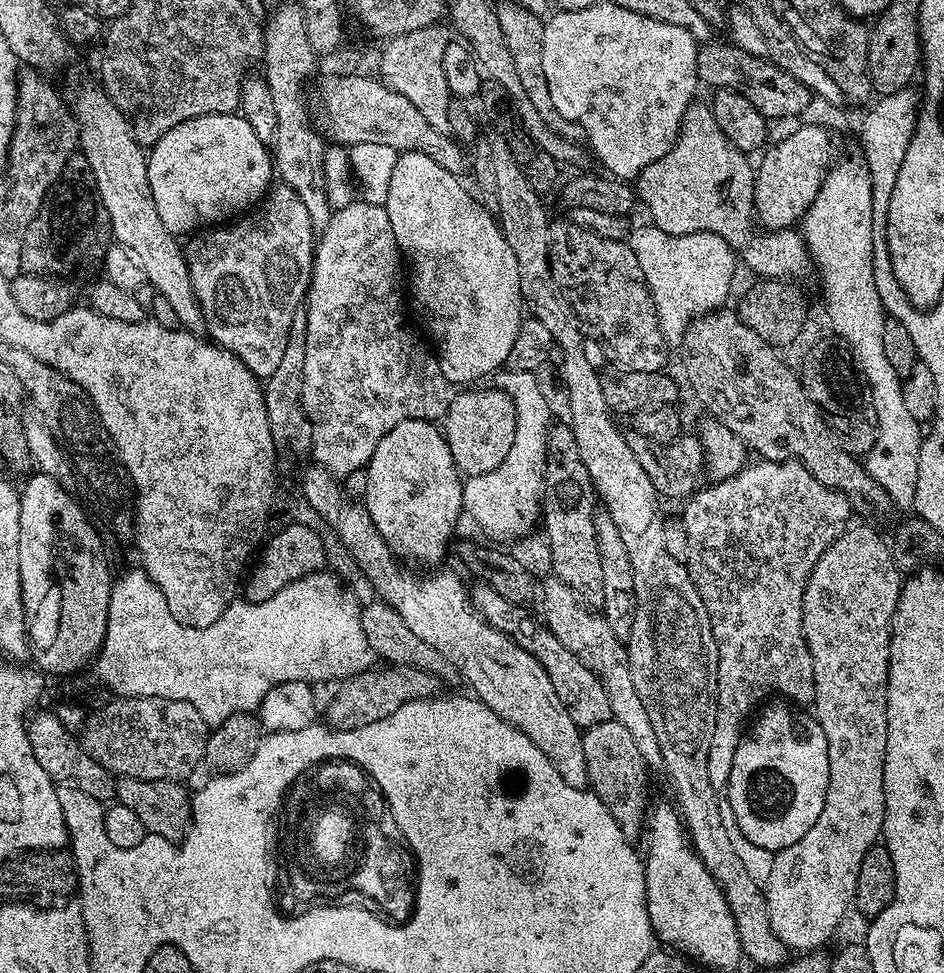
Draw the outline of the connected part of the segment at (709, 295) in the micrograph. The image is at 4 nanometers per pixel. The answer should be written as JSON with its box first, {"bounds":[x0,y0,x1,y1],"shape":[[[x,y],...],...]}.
{"bounds":[630,226,738,342],"shape":[[[655,226],[647,227],[631,229],[630,247],[634,250],[634,258],[638,258],[638,266],[642,266],[642,274],[652,295],[652,301],[656,307],[656,317],[665,341],[680,342],[683,341],[686,330],[696,317],[717,311],[723,305],[720,303],[727,298],[728,291],[732,288],[732,279],[736,276],[738,257],[732,247],[718,234],[699,232],[698,234],[675,236],[666,234]]]}

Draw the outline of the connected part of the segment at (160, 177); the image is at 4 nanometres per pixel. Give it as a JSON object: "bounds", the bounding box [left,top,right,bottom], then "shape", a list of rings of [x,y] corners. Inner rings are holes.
{"bounds":[147,114,274,238],"shape":[[[210,114],[182,122],[151,145],[147,158],[148,185],[150,194],[154,194],[154,206],[158,206],[158,218],[162,218],[166,230],[180,238],[199,233],[209,226],[223,225],[247,213],[269,191],[272,178],[274,180],[269,147],[254,134],[254,126],[239,114]]]}

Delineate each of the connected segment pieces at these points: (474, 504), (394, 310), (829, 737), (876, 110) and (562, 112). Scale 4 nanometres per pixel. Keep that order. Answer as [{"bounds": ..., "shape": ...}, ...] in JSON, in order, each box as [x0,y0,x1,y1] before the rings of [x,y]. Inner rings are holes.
[{"bounds":[464,370,554,540],"shape":[[[501,370],[495,373],[495,387],[514,402],[516,425],[514,446],[502,458],[502,466],[490,474],[469,476],[464,480],[464,512],[496,540],[520,540],[532,527],[537,527],[542,516],[542,485],[544,456],[548,452],[548,430],[554,423],[549,397],[542,394],[540,376],[522,370]]]},{"bounds":[302,200,450,478],"shape":[[[355,200],[350,206],[335,209],[330,215],[330,220],[322,228],[321,238],[319,235],[314,248],[312,258],[312,280],[308,283],[308,294],[306,307],[302,312],[302,324],[304,320],[304,365],[302,366],[302,406],[310,418],[312,427],[312,450],[311,459],[321,468],[325,468],[332,476],[345,478],[352,476],[356,471],[367,469],[370,458],[374,454],[378,442],[398,426],[398,422],[407,420],[430,420],[439,421],[448,412],[448,401],[450,399],[450,385],[442,374],[440,361],[433,349],[427,343],[423,344],[418,337],[412,333],[408,320],[404,317],[404,304],[406,308],[406,284],[400,281],[400,264],[402,268],[402,257],[394,230],[391,229],[390,216],[383,205],[366,203],[363,200]]]},{"bounds":[763,524,902,954],"shape":[[[864,524],[858,525],[857,528],[855,528],[855,526],[845,528],[841,536],[822,554],[822,558],[818,558],[818,562],[814,566],[814,570],[806,582],[806,590],[804,591],[804,613],[802,614],[802,630],[804,631],[804,637],[806,638],[806,646],[810,650],[810,658],[814,662],[814,694],[816,695],[814,701],[814,715],[816,720],[820,723],[820,732],[826,734],[828,757],[830,758],[830,778],[828,779],[828,789],[826,790],[826,802],[822,806],[822,814],[818,814],[818,822],[814,822],[814,826],[810,826],[810,830],[806,830],[806,834],[802,834],[802,838],[798,838],[798,842],[794,842],[794,846],[786,846],[780,852],[773,855],[772,865],[770,866],[770,878],[768,879],[767,884],[763,885],[764,897],[768,903],[768,913],[772,916],[772,929],[774,930],[774,934],[784,943],[785,949],[792,950],[792,948],[797,948],[795,951],[800,954],[808,954],[813,950],[823,949],[825,947],[824,943],[835,934],[836,927],[843,922],[844,915],[847,914],[848,908],[850,912],[849,901],[851,901],[856,895],[858,870],[862,870],[862,858],[866,858],[866,850],[870,850],[872,845],[881,839],[884,831],[884,763],[886,762],[886,734],[888,733],[888,663],[890,662],[890,642],[892,641],[892,619],[896,613],[896,607],[898,606],[901,587],[902,573],[899,566],[894,562],[889,541],[884,541],[874,529],[867,528]]]},{"bounds":[860,87,920,251],"shape":[[[911,87],[894,94],[879,97],[866,111],[867,114],[860,126],[861,153],[870,170],[871,186],[873,187],[873,225],[871,238],[873,251],[876,250],[876,204],[880,204],[880,224],[887,225],[889,221],[890,197],[898,178],[898,169],[902,166],[902,159],[909,146],[909,140],[919,116],[920,96]]]},{"bounds":[542,2,698,181],"shape":[[[610,2],[586,10],[557,11],[555,15],[547,17],[542,34],[542,74],[546,74],[556,116],[584,131],[587,147],[595,159],[600,159],[605,173],[617,180],[635,181],[643,168],[658,162],[676,144],[680,124],[698,89],[698,41],[682,26],[658,22],[658,18],[646,18],[646,14],[636,14]]]}]

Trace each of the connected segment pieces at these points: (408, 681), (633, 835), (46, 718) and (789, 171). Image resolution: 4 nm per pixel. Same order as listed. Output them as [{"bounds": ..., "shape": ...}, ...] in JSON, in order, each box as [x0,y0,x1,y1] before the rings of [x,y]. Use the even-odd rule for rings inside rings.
[{"bounds":[327,666,442,730],"shape":[[[373,666],[366,672],[347,677],[332,696],[328,704],[327,723],[336,730],[361,728],[370,722],[378,722],[394,710],[398,710],[411,700],[429,700],[431,696],[441,695],[442,681],[434,674],[407,666]]]},{"bounds":[582,718,646,842],"shape":[[[615,718],[595,724],[582,732],[582,754],[586,754],[586,766],[588,767],[588,788],[596,795],[597,801],[604,805],[604,811],[612,815],[613,824],[622,826],[622,834],[633,842],[646,828],[646,807],[644,808],[644,772],[646,765],[638,745],[634,743],[634,737],[626,731],[626,726]]]},{"bounds":[27,711,117,802],"shape":[[[53,711],[40,712],[33,720],[27,721],[28,737],[30,746],[34,750],[34,758],[38,758],[42,770],[50,774],[50,778],[55,780],[57,785],[71,784],[73,788],[82,790],[82,794],[90,794],[93,802],[108,802],[115,797],[117,777],[111,772],[107,772],[90,754],[86,754],[83,744],[58,718]]]},{"bounds":[754,122,834,232],"shape":[[[804,122],[801,125],[801,128],[794,129],[789,136],[782,137],[776,145],[773,143],[759,157],[761,158],[760,164],[758,160],[755,165],[754,206],[756,215],[754,219],[761,229],[769,232],[780,232],[784,228],[795,229],[798,222],[803,221],[804,215],[808,213],[810,202],[818,198],[818,190],[824,179],[828,177],[828,172],[831,171],[834,163],[833,133],[817,124]]]}]

